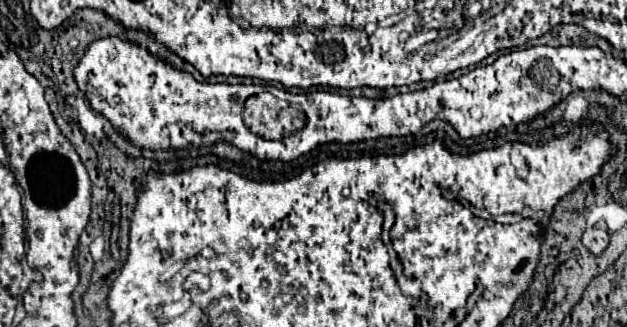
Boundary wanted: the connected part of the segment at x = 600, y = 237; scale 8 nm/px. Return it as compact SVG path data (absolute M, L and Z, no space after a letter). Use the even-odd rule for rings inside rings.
M596 227L587 228L582 236L582 244L592 252L592 254L600 254L610 242L608 232Z

